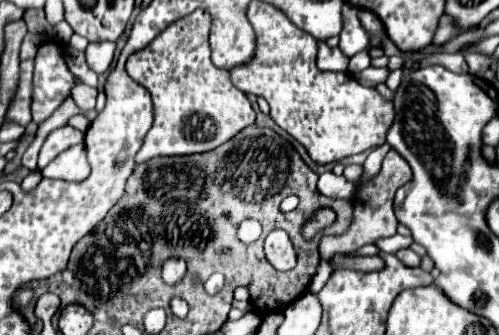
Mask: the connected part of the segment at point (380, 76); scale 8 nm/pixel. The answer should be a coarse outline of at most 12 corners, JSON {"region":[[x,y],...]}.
{"region":[[368,67],[360,73],[360,81],[368,87],[376,87],[386,81],[388,71]]}

